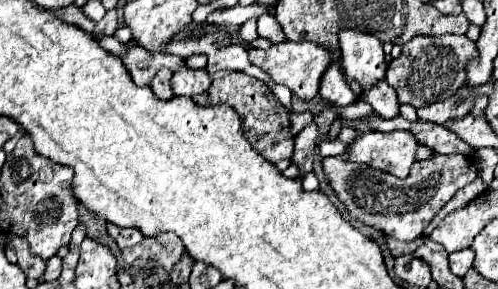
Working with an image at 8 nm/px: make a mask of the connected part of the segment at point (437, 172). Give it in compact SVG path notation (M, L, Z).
M346 154L322 158L322 168L328 184L352 218L356 218L364 226L376 228L386 236L404 242L416 240L432 222L432 218L440 212L440 208L460 188L464 188L478 176L478 168L474 166L472 158L462 154L436 154L432 160L416 162L412 166L412 172L404 180L394 178L388 172L374 170L370 164L350 162Z

